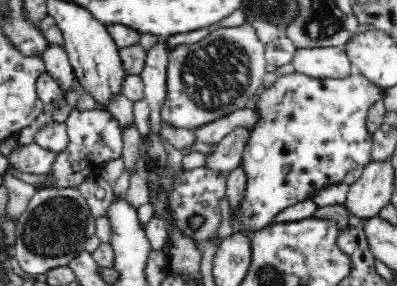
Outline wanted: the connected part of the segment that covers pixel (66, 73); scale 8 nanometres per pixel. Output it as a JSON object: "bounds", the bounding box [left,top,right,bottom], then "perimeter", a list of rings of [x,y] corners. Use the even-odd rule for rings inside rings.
{"bounds":[43,45,75,112],"perimeter":[[[52,45],[48,47],[48,51],[43,53],[43,62],[45,63],[45,71],[58,82],[62,97],[52,101],[52,103],[44,103],[44,111],[54,112],[56,109],[62,109],[70,105],[67,100],[67,95],[72,91],[72,83],[75,80],[75,75],[68,61],[66,51],[62,46]]]}

